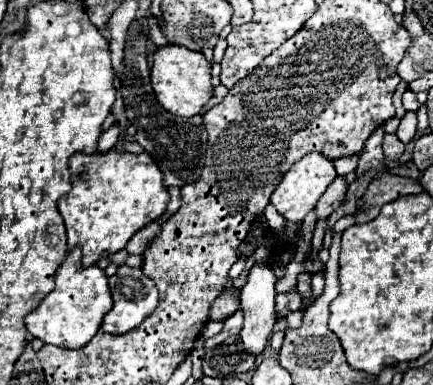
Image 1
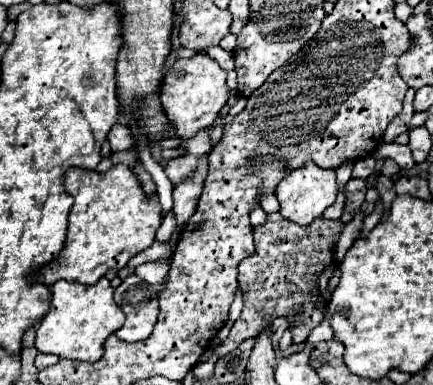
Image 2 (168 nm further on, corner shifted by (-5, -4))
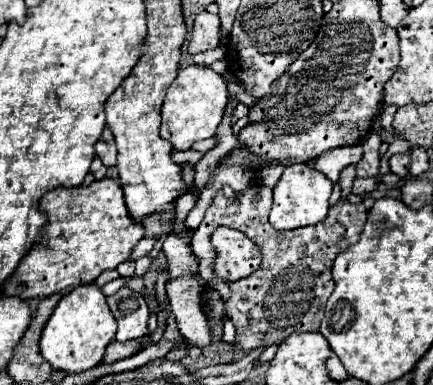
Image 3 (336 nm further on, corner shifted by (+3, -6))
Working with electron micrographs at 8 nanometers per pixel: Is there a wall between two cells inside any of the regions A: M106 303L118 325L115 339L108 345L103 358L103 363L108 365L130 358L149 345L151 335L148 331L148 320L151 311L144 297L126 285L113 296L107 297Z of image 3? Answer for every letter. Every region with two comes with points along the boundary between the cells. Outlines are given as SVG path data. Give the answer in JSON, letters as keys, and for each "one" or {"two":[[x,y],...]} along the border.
{"A":{"two":[[148,335],[124,342],[115,339]]}}

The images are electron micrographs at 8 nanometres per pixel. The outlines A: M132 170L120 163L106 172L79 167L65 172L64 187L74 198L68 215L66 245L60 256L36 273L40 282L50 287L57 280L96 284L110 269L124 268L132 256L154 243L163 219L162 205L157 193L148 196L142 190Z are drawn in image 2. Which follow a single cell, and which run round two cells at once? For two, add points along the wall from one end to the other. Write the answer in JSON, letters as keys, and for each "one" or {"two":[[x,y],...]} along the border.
{"A":"one"}

